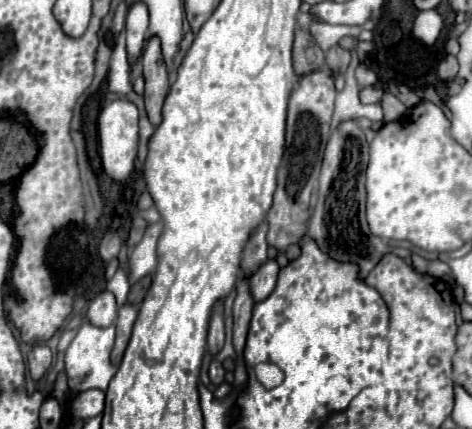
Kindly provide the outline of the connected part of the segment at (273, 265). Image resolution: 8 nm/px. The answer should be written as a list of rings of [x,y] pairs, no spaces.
[[[268,259],[262,267],[258,267],[258,271],[254,271],[254,275],[250,277],[250,291],[254,301],[262,301],[272,293],[278,269],[280,269],[278,263],[274,259]]]

